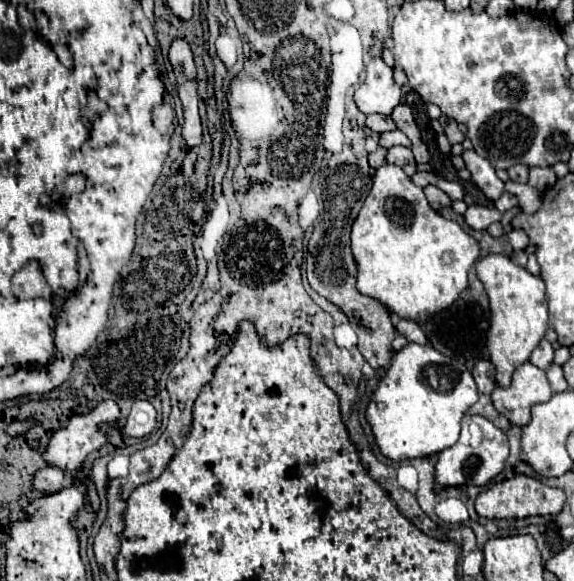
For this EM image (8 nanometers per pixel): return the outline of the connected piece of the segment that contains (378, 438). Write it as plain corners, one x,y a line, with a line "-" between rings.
409,342
403,350
395,352
385,376
379,378
371,394
371,402
367,404
365,418
373,430
375,444
379,446
383,456
387,456
389,460
401,462
401,460
413,460
413,458
429,458
433,454
443,452
445,448
451,448
459,440
459,422
469,410
469,406
477,402
477,398
479,396
477,396
475,380
459,360
437,352
429,344
421,346
421,344

